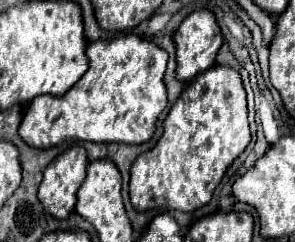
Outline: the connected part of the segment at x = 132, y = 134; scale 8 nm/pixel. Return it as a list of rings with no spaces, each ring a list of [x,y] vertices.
[[[136,34],[120,36],[114,40],[96,40],[86,48],[90,68],[84,78],[78,80],[76,88],[70,88],[64,96],[36,96],[26,108],[24,120],[18,134],[34,148],[50,148],[64,140],[90,140],[90,142],[120,142],[120,144],[142,144],[148,142],[156,132],[156,122],[166,108],[166,60],[168,54],[158,44],[144,40]]]

